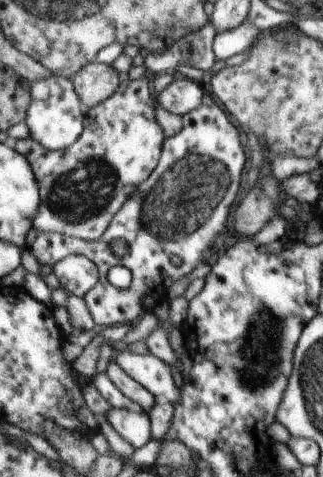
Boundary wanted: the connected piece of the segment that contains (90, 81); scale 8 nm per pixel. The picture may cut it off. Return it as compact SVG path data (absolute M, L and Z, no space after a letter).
M87 64L72 78L86 109L107 101L121 85L118 71L111 64Z

